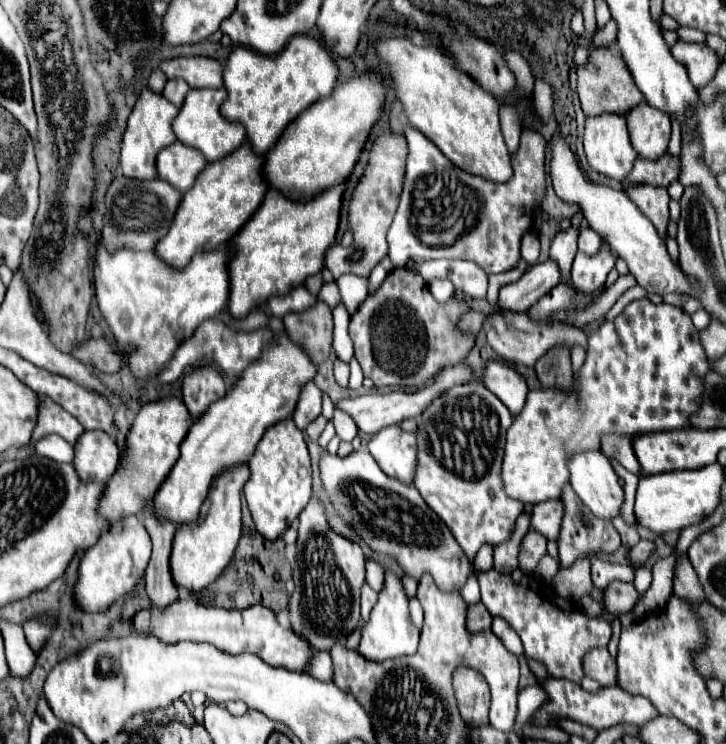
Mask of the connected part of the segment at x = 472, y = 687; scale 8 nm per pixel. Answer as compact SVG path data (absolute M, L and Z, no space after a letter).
M458 667L454 672L452 684L464 721L472 727L488 723L492 697L484 677L468 667Z

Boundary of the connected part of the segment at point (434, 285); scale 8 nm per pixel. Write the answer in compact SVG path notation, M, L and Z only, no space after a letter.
M434 279L434 281L430 281L428 289L430 289L430 293L434 295L434 299L438 303L446 303L446 299L450 299L452 293L454 293L454 285L450 281L446 281L446 279Z

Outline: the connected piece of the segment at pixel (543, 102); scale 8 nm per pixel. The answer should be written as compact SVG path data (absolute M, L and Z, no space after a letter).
M538 77L536 79L536 87L534 87L534 93L532 93L532 99L534 99L534 107L536 107L536 113L540 113L540 119L542 121L548 121L552 117L552 91L550 91L550 85Z

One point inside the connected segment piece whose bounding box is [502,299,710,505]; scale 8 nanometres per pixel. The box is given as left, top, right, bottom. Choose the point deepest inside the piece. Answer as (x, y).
(644, 370)

